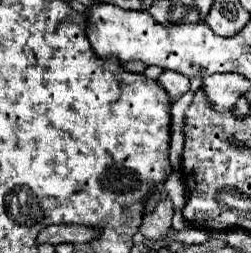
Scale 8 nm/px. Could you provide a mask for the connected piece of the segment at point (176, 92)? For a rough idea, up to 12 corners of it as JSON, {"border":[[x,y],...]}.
{"border":[[164,70],[158,84],[172,100],[190,90],[190,80]]}

